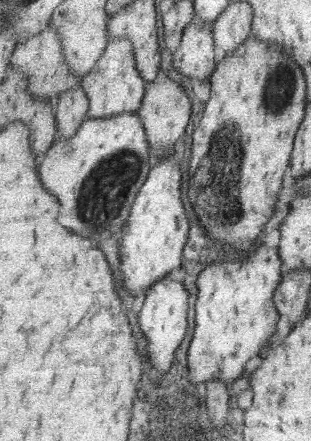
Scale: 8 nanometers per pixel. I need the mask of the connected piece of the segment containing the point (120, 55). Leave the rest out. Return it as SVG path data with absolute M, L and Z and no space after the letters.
M128 37L111 40L98 64L80 84L91 100L88 119L103 119L123 112L138 111L143 105L146 81L137 68L135 46Z

